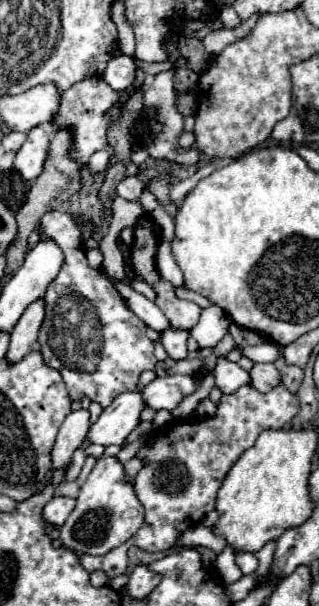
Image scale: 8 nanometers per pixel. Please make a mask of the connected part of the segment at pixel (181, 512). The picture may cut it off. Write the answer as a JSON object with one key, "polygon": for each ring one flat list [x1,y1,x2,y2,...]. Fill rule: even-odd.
{"polygon":[[243,386,235,394,221,396,213,418,179,420,165,426,167,430,157,430,157,438,139,452,139,456,151,460,151,464,145,466,133,482,137,498,145,508,145,524,133,538,103,556,83,554,81,566,87,572,103,570,109,578,115,578,127,572,127,550,131,546,147,552,173,548,187,528,197,526,203,516,215,508,217,492,239,454,251,448,263,430,283,428,297,412,299,402,285,386,277,386,267,394,261,394,253,386]]}

